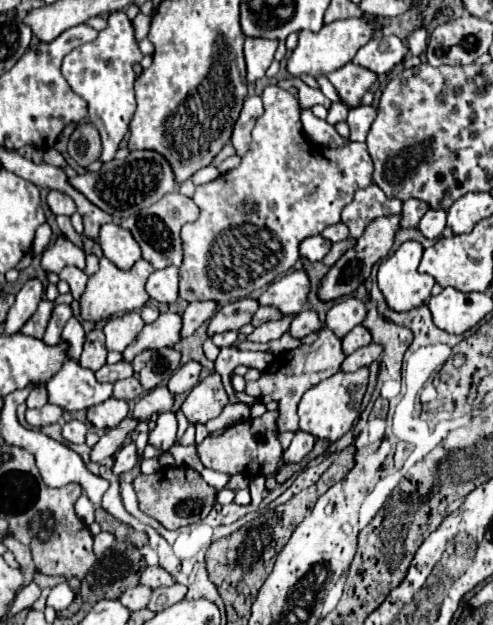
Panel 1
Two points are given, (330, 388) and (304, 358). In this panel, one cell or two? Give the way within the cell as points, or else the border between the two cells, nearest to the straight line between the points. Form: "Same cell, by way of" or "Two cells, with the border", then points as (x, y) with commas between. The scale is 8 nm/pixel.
Two cells, with the border (299, 429), (297, 409), (302, 396), (310, 388), (319, 384), (322, 380), (330, 378), (330, 376), (333, 376), (341, 369)

